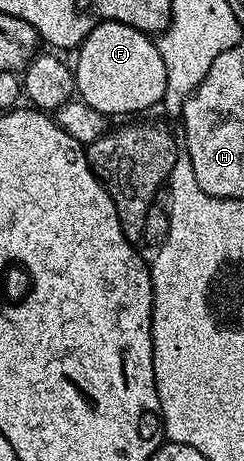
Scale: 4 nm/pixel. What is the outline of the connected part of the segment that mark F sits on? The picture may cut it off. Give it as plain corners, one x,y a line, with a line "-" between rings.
105,20
97,25
80,44
77,53
77,62
74,61
73,71
75,73
76,95
109,118
144,113
159,103
163,96
168,95
168,78
165,73
164,58
161,57
158,43
146,32
141,32
131,24
119,23
116,20

